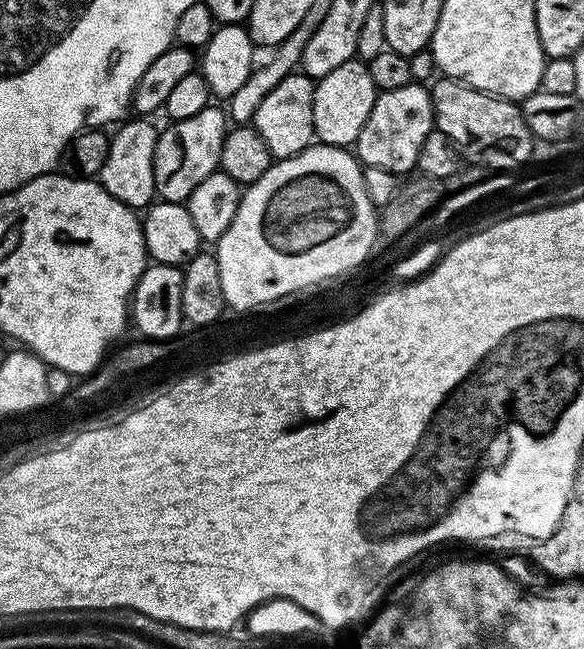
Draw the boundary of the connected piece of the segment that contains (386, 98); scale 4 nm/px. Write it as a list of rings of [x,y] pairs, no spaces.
[[[420,82],[398,86],[398,90],[377,95],[374,110],[370,110],[370,118],[366,118],[362,134],[358,134],[354,152],[361,165],[382,166],[382,170],[403,174],[416,168],[418,150],[422,150],[422,142],[426,142],[433,130],[431,91]]]

